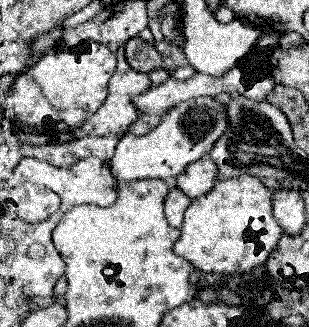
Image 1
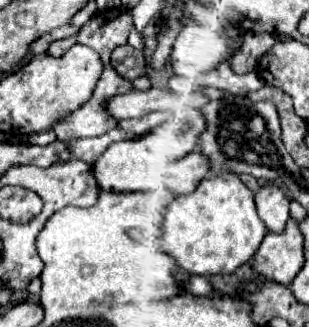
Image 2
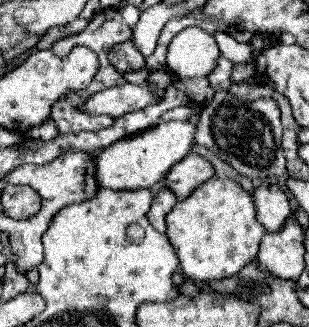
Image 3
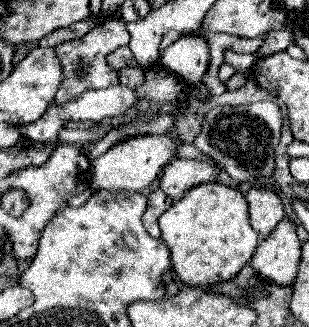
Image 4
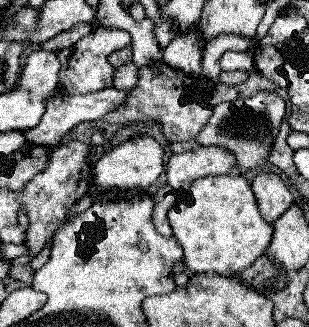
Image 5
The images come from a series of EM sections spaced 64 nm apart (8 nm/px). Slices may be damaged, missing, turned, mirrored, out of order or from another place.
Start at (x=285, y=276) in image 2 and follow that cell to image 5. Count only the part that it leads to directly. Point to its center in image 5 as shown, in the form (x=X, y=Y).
(x=292, y=245)

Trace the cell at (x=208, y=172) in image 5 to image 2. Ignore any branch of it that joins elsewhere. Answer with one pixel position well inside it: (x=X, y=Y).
(x=183, y=178)

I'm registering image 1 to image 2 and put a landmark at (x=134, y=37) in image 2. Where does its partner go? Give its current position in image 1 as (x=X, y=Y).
(x=144, y=31)

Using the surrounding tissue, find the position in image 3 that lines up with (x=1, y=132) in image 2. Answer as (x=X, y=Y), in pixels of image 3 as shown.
(x=2, y=127)

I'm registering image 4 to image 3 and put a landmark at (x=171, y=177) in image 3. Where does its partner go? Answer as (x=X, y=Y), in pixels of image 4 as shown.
(x=166, y=181)

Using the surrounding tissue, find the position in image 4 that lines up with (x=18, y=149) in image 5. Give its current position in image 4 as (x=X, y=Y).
(x=14, y=145)

